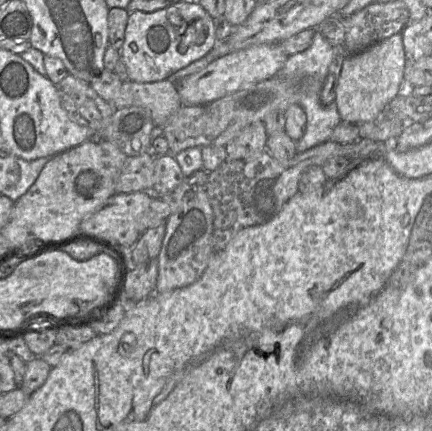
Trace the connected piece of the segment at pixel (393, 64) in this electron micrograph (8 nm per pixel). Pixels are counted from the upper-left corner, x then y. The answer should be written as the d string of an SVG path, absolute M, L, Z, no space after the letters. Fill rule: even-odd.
M401 33L345 57L336 87L335 103L341 121L362 123L380 117L388 103L405 89L405 55Z

